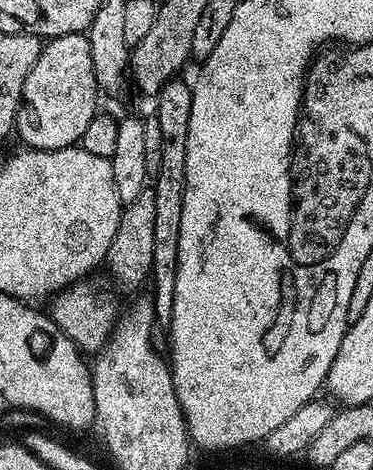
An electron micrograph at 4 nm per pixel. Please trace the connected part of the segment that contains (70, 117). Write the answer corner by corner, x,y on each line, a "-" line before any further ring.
69,33
51,37
39,48
32,63
32,71
28,71
24,79
22,103
18,106
16,137
23,141
23,146
31,149
68,149
77,146
89,121
99,112
98,97
100,90
92,71
89,36
86,33

